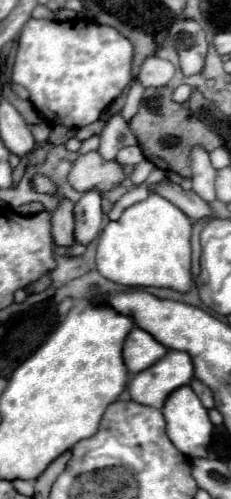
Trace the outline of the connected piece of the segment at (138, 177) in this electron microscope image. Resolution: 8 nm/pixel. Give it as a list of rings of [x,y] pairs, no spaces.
[[[142,160],[142,162],[140,162],[140,164],[136,164],[136,166],[134,166],[134,170],[130,172],[130,180],[132,180],[134,184],[142,184],[142,182],[146,182],[148,174],[152,172],[152,168],[154,168],[154,164],[152,164],[152,162]]]

